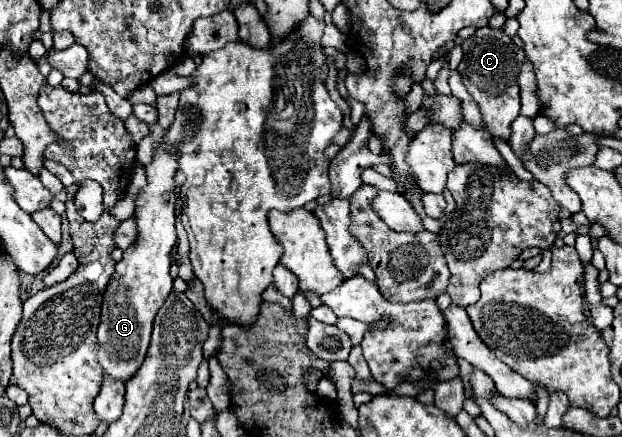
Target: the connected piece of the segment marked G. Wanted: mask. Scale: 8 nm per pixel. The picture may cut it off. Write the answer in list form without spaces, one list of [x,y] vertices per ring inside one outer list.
[[[161,141],[157,153],[153,153],[151,165],[145,167],[147,171],[147,187],[137,199],[135,221],[139,229],[137,241],[123,253],[123,259],[115,265],[115,275],[111,277],[101,307],[101,323],[97,331],[97,345],[99,345],[99,365],[103,371],[127,383],[135,371],[139,371],[141,363],[145,361],[149,341],[151,341],[151,327],[159,307],[165,303],[169,291],[173,289],[173,279],[169,275],[169,251],[173,249],[177,235],[175,235],[175,183],[173,175],[177,171],[175,151]]]

